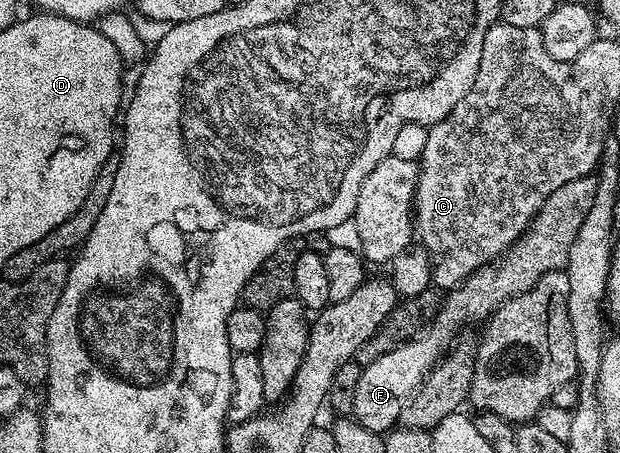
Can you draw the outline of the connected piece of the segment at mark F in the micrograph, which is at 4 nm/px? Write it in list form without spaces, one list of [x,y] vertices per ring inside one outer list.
[[[595,177],[579,178],[562,184],[562,188],[556,189],[546,199],[546,204],[542,204],[534,220],[524,229],[523,236],[515,244],[495,262],[473,272],[461,286],[447,291],[433,322],[429,322],[415,338],[386,352],[386,356],[378,356],[374,364],[363,367],[358,388],[354,392],[352,414],[355,421],[361,422],[366,429],[378,435],[391,431],[399,423],[400,414],[416,395],[418,387],[457,341],[456,333],[459,330],[487,323],[503,302],[526,292],[546,272],[565,269],[570,256],[570,244],[574,244],[574,236],[578,236],[578,228],[582,228],[586,212],[594,208],[595,195]]]

